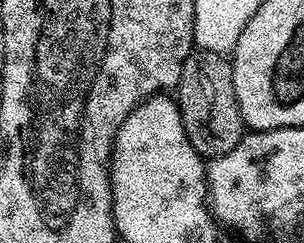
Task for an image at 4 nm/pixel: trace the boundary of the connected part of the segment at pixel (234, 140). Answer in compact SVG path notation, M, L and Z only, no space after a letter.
M193 50L182 66L180 82L174 92L178 97L184 129L196 152L205 158L211 158L226 154L234 150L234 146L238 146L246 129L242 114L238 110L232 66L227 55Z

